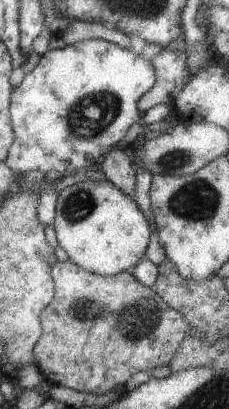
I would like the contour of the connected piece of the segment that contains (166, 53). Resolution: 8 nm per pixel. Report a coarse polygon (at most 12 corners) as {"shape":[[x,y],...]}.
{"shape":[[182,47],[152,59],[157,81],[139,102],[141,116],[172,105],[192,77]]}

